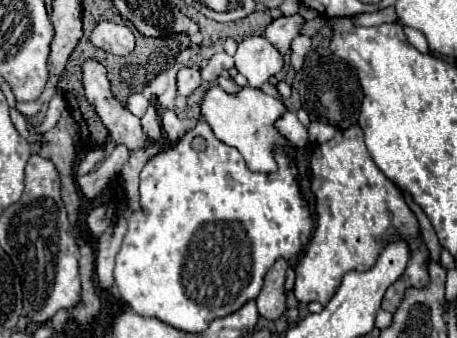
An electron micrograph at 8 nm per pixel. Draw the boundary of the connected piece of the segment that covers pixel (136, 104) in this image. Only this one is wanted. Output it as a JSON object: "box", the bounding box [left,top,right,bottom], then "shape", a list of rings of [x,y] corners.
{"box":[126,93,148,117],"shape":[[[134,93],[134,95],[130,95],[130,99],[126,101],[126,107],[128,107],[136,117],[142,117],[142,115],[146,113],[148,99],[146,99],[142,93]]]}

